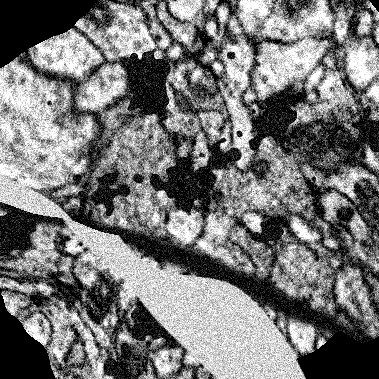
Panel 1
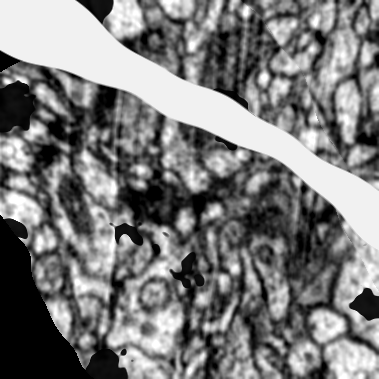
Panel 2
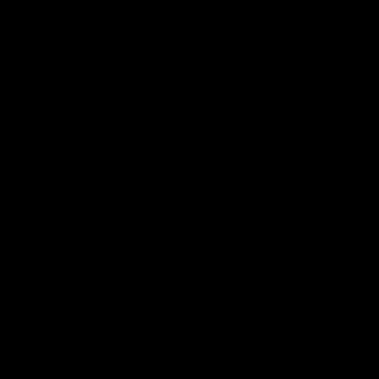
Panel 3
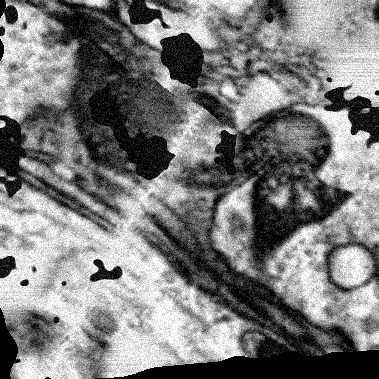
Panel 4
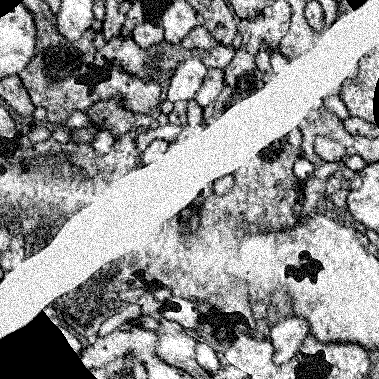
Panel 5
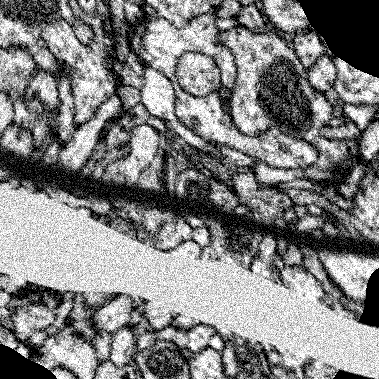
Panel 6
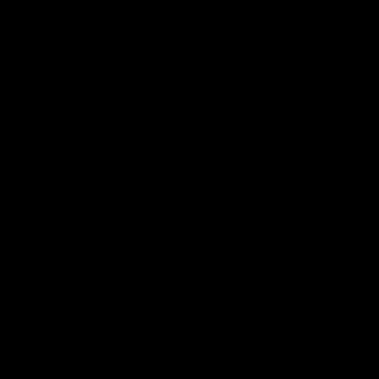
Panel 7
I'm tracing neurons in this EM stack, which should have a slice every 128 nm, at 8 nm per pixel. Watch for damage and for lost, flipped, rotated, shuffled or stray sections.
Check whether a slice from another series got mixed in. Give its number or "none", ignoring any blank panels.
4

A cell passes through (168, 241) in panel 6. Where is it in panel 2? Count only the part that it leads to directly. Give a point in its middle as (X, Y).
(279, 89)

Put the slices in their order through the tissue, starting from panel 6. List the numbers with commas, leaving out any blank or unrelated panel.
6, 2, 1, 5

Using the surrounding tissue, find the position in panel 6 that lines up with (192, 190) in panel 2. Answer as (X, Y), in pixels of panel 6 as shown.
(203, 182)

